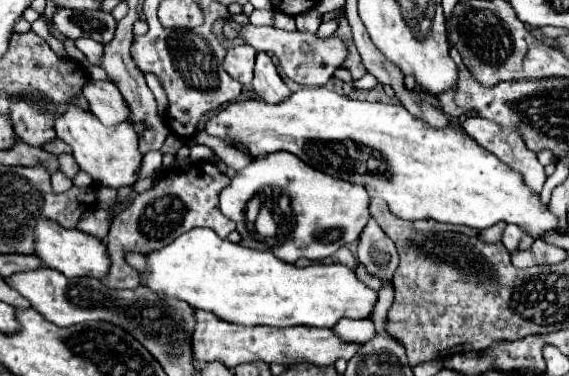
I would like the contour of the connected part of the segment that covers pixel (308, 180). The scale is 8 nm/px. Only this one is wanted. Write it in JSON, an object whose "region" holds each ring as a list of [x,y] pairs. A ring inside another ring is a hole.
{"region":[[[288,152],[266,154],[266,158],[258,158],[250,162],[244,170],[236,172],[232,182],[220,194],[220,210],[226,218],[236,222],[236,230],[242,236],[242,244],[258,250],[270,250],[276,258],[294,264],[298,258],[322,260],[334,254],[340,246],[356,242],[370,220],[370,196],[364,186],[350,184],[340,178],[332,178],[304,164],[300,158]],[[280,188],[290,198],[292,220],[290,224],[278,224],[278,232],[274,238],[254,238],[246,226],[246,204],[260,190]]]}

